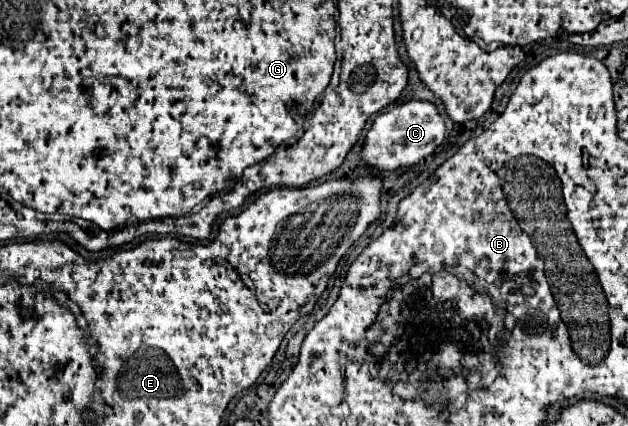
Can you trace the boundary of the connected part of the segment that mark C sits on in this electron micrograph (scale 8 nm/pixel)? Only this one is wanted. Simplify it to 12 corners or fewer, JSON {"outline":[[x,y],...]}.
{"outline":[[429,101],[375,117],[361,159],[391,171],[431,155],[445,121]]}

